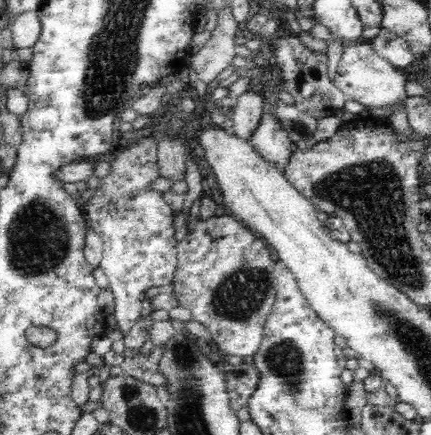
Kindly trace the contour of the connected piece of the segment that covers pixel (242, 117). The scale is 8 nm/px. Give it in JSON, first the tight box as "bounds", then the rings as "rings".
{"bounds":[231,88,264,139],"rings":[[[255,88],[245,91],[236,98],[236,104],[231,108],[231,119],[234,121],[232,126],[232,132],[234,132],[239,138],[251,139],[255,130],[259,128],[261,120],[264,116],[263,96],[261,92]]]}

